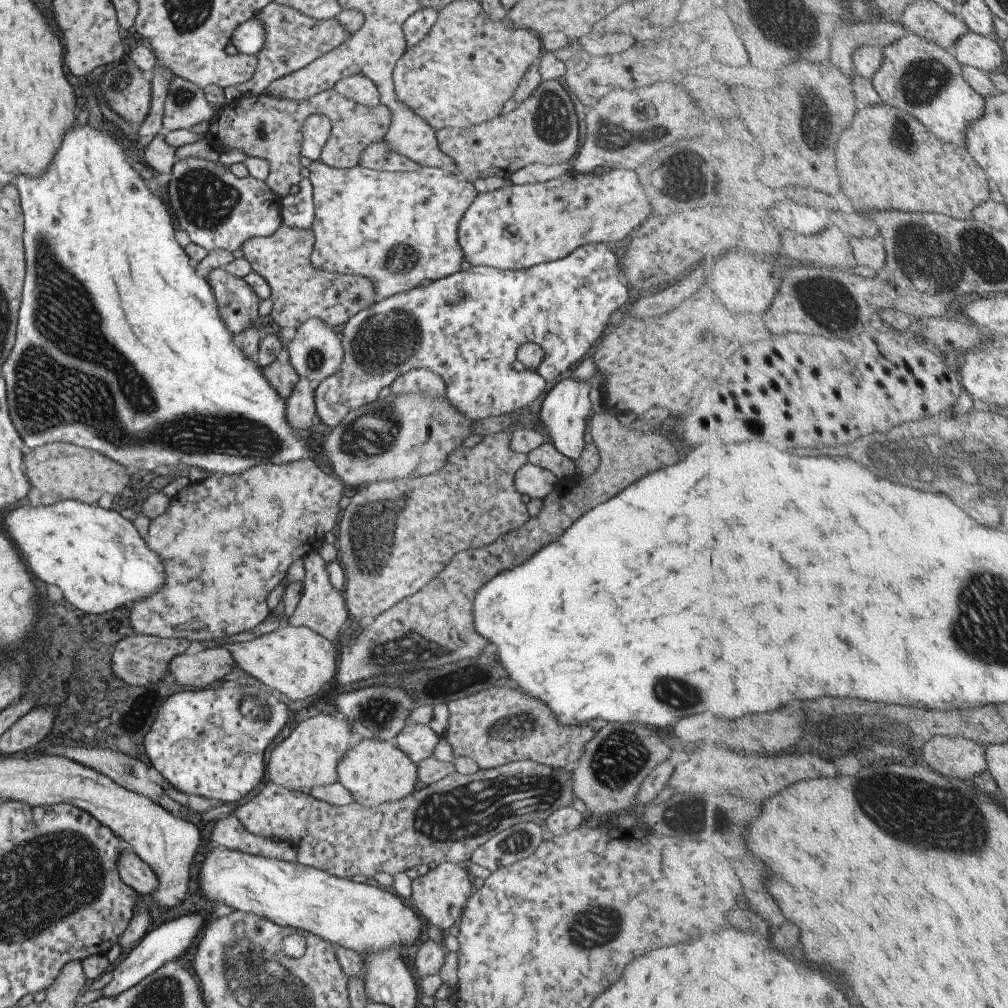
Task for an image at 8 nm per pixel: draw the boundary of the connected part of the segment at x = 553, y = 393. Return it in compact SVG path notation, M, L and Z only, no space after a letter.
M571 377L561 379L545 394L541 408L539 408L538 419L542 427L547 430L551 444L557 452L574 462L585 446L583 430L585 430L585 423L593 412L589 390L587 383L579 383Z

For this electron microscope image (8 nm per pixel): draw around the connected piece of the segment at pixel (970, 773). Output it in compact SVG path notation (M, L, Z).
M939 735L929 739L922 747L925 764L949 779L967 780L988 770L985 745L976 746L976 742L961 737Z

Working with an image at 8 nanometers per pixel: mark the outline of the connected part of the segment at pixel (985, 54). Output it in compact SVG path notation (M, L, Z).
M970 30L957 41L955 50L953 55L963 65L980 68L988 74L1005 69L1006 54L1001 44L993 38L985 38Z

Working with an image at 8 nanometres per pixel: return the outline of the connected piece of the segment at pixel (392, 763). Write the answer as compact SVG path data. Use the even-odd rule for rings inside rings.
M387 741L355 742L336 766L337 782L351 793L352 800L363 809L392 803L411 794L415 791L416 774L417 765Z

